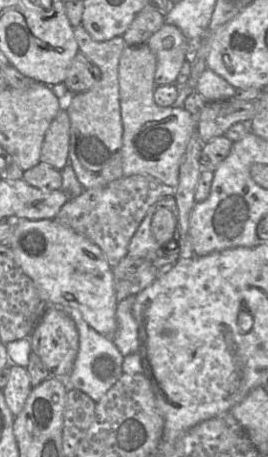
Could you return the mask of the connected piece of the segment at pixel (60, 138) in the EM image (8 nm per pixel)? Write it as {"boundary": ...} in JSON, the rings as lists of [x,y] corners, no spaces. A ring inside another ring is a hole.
{"boundary":[[[61,108],[51,122],[42,144],[40,162],[61,171],[69,164],[70,119],[65,108]]]}

